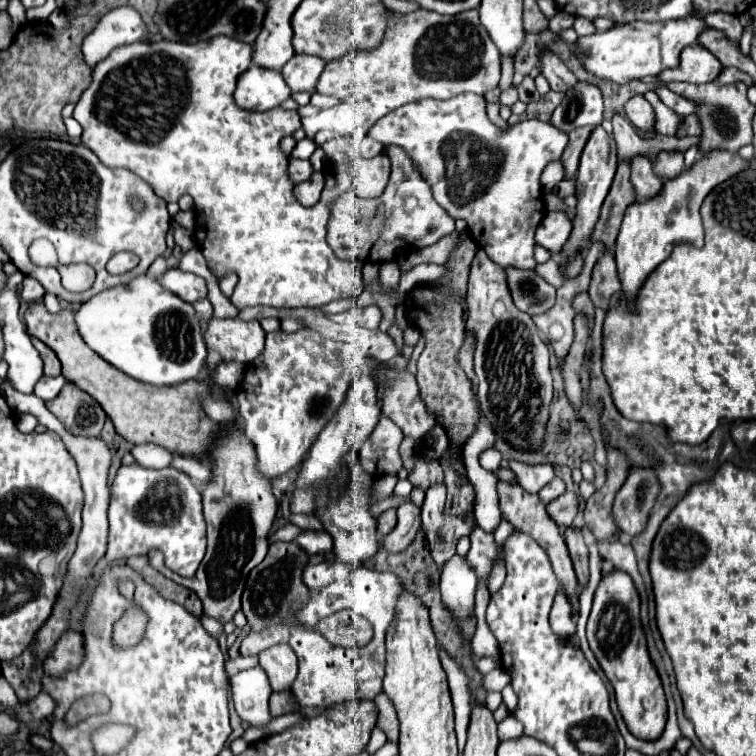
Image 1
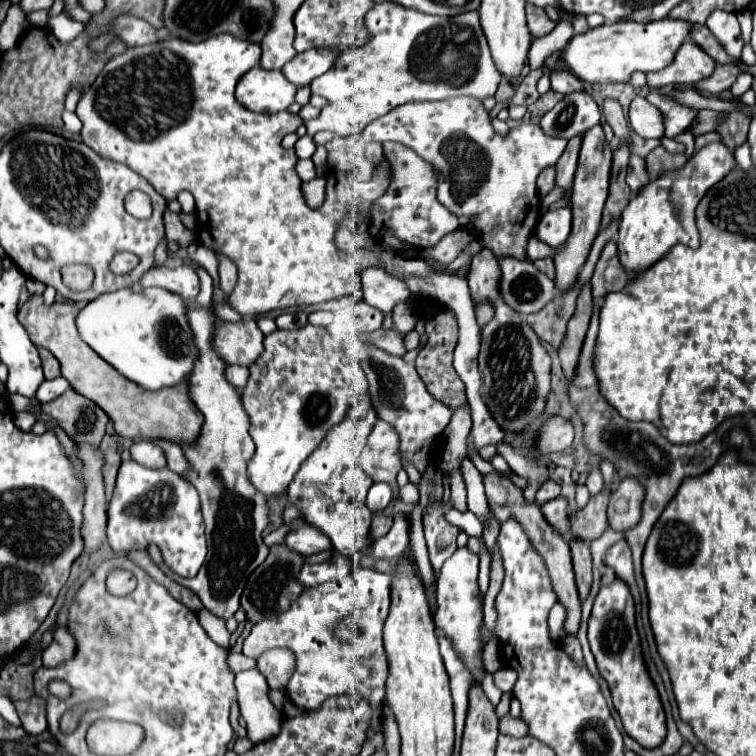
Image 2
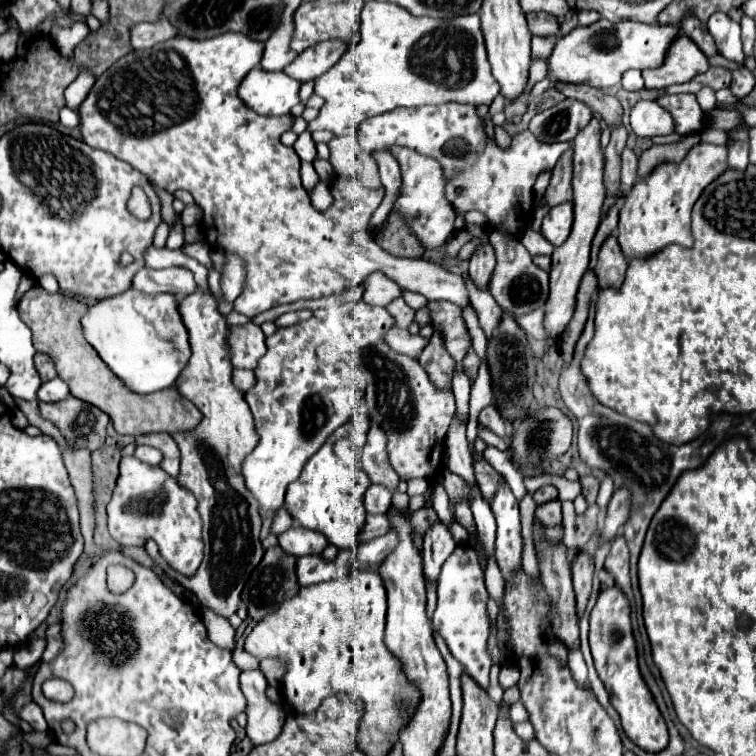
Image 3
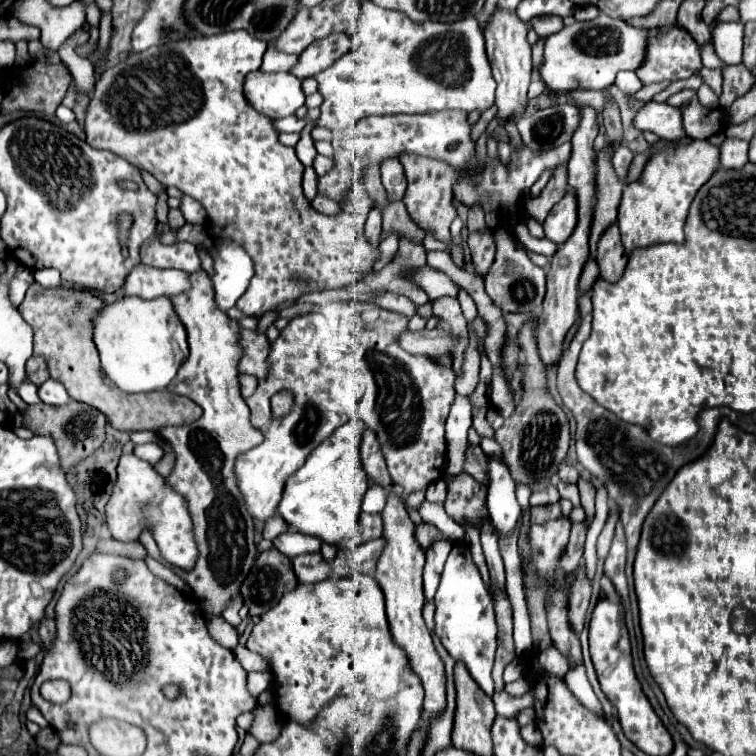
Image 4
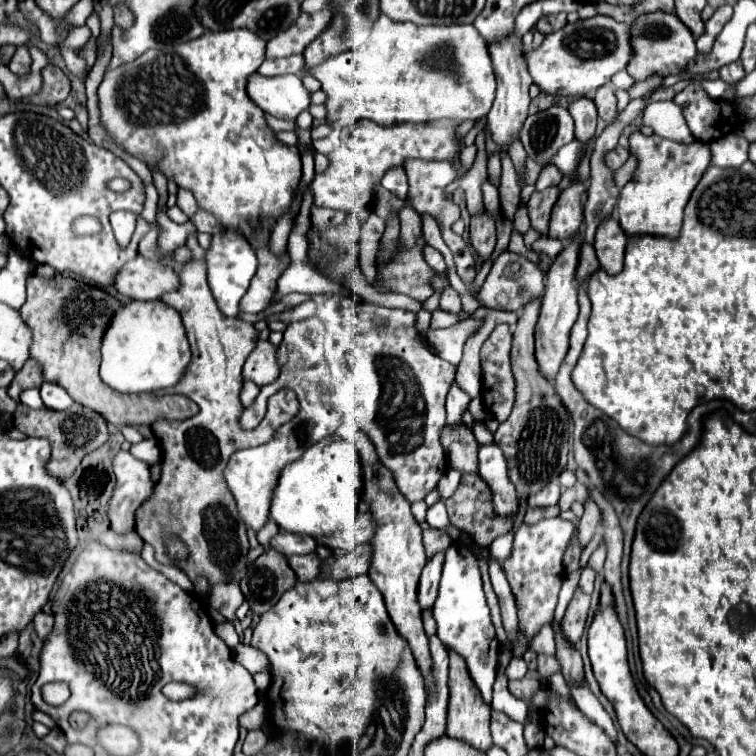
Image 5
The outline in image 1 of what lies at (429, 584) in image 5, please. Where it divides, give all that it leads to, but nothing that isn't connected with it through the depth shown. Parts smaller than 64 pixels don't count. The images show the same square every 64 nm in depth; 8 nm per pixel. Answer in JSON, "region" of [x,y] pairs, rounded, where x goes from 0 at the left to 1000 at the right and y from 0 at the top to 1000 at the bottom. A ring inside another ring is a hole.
{"region":[[[579,640],[563,651],[558,669],[558,704],[563,706],[571,741],[585,749],[603,733],[603,717],[608,709],[622,706],[624,688],[611,683],[593,683],[587,677],[590,643]]]}

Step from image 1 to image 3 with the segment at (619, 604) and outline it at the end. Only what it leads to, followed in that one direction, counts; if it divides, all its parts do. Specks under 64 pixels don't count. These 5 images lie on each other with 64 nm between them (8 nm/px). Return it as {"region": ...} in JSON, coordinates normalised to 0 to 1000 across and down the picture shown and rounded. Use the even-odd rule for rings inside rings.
{"region":[[[812,775],[812,778],[802,778],[794,783],[791,796],[783,804],[783,812],[779,816],[778,847],[783,857],[788,889],[794,899],[799,902],[799,910],[807,918],[810,934],[820,944],[825,971],[854,995],[881,992],[884,979],[886,979],[884,963],[857,907],[852,905],[847,894],[844,873],[841,873],[841,852],[839,852],[836,828],[833,828],[833,799],[820,778]]]}

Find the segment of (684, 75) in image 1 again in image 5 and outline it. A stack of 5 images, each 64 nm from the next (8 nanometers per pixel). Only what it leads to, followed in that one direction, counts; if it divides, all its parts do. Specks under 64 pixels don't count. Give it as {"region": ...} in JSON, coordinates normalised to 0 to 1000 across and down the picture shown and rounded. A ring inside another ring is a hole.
{"region":[[[878,13],[841,21],[839,32],[833,32],[833,61],[836,61],[836,77],[828,87],[828,95],[839,106],[852,106],[862,95],[873,95],[878,101],[902,98],[907,82],[921,74],[921,53],[913,37],[905,34],[905,29],[899,29],[894,19]]]}

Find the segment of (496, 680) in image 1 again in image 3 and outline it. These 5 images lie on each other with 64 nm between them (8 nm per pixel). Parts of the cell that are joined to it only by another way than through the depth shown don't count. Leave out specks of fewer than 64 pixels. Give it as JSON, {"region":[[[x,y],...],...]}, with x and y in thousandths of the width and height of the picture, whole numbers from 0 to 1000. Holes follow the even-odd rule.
{"region":[[[683,878],[664,881],[664,886],[661,886],[661,905],[664,905],[664,910],[680,907],[680,905],[685,905],[685,899],[688,899],[688,884]]]}

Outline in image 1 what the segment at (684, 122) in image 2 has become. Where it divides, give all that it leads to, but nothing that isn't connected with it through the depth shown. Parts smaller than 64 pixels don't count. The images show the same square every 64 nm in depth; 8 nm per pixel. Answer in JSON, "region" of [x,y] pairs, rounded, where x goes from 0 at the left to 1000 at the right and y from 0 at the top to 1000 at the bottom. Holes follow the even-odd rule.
{"region":[[[854,122],[852,127],[854,127],[854,132],[862,138],[862,143],[865,143],[865,148],[868,148],[868,175],[870,175],[870,177],[881,177],[881,180],[894,180],[894,175],[897,175],[897,169],[902,167],[905,156],[897,153],[889,143],[884,143],[884,140],[870,130],[868,122]]]}

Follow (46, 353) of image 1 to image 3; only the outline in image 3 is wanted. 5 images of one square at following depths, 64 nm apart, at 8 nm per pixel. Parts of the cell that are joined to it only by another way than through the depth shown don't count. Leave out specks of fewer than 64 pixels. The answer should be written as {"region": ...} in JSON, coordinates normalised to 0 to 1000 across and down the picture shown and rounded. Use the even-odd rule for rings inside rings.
{"region":[[[48,468],[48,471],[45,471],[45,481],[48,481],[48,489],[50,489],[56,505],[74,500],[71,481],[69,481],[69,476],[66,476],[61,468]]]}

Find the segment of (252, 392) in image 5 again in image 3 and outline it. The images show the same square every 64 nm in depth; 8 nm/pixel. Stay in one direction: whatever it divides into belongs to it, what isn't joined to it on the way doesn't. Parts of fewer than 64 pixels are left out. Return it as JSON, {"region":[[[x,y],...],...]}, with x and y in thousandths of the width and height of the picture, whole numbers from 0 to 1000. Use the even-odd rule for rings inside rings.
{"region":[[[310,489],[310,492],[307,492],[307,503],[310,503],[312,513],[320,516],[323,521],[339,508],[339,497],[336,497],[336,492],[328,492],[328,489]]]}

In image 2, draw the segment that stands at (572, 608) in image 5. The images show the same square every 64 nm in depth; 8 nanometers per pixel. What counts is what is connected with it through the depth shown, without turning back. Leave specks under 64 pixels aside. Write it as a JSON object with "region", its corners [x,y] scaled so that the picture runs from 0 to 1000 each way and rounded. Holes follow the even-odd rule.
{"region":[[[759,714],[754,717],[757,728],[757,746],[759,746],[759,759],[762,759],[762,775],[767,786],[767,796],[775,796],[780,775],[783,775],[783,738],[780,738],[780,725],[775,717]]]}

